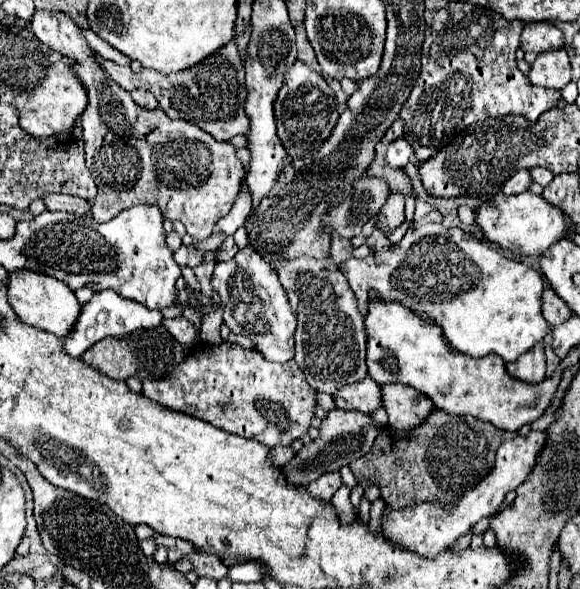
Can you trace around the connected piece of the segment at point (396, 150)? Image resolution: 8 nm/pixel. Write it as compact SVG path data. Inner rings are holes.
M401 137L401 139L393 141L393 143L387 147L387 157L385 157L385 159L387 159L387 163L389 163L391 167L405 167L405 165L409 163L411 155L413 155L411 145Z

